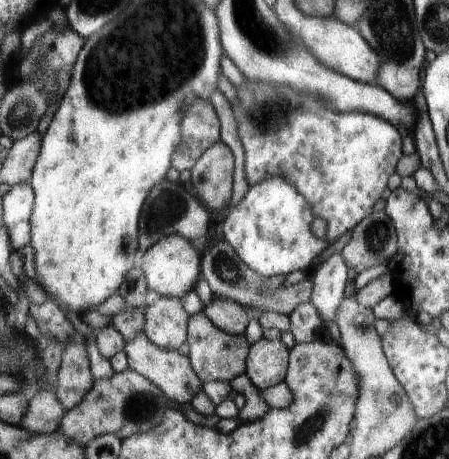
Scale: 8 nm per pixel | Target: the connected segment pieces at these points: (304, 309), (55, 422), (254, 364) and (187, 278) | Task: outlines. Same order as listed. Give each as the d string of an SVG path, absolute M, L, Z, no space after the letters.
M311 302L298 306L289 315L289 319L289 330L292 332L296 344L309 343L320 338L324 322Z
M40 388L32 400L28 401L28 410L24 412L20 427L30 430L30 434L50 434L58 430L66 409L58 400L54 389Z
M265 339L252 344L246 375L257 389L264 390L284 382L289 365L289 350L279 339Z
M172 234L168 238L162 238L156 242L150 250L139 255L137 265L142 268L146 276L146 284L149 290L158 292L162 297L186 298L192 288L192 282L196 284L200 274L200 260L196 250L186 242L186 238Z

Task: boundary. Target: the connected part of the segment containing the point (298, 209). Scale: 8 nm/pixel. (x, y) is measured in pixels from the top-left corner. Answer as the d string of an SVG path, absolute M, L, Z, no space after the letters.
M270 178L268 182L258 182L257 185L249 186L243 199L223 215L220 223L220 236L230 246L235 247L238 255L256 274L261 275L262 279L272 278L272 276L286 276L290 272L308 268L316 256L326 248L326 244L310 232L310 224L314 220L313 208L306 204L305 196L302 198L298 194L296 186L290 186L282 178Z

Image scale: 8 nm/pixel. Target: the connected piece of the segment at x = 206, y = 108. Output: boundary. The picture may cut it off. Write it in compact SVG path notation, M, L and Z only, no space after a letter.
M210 99L194 102L181 124L181 146L173 154L173 167L178 172L192 170L202 153L220 141L220 120Z

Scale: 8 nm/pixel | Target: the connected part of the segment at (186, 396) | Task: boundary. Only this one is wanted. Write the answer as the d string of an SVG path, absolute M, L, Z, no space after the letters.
M140 332L132 342L125 342L124 351L127 354L129 369L137 371L139 375L161 387L166 398L174 406L190 403L203 390L203 382L193 369L188 355L182 355L178 350L164 350L158 347L150 342L144 332Z

